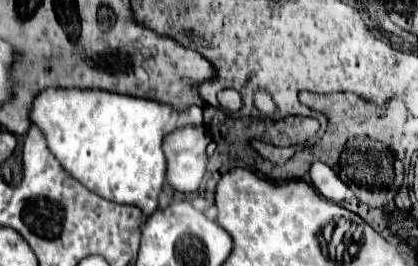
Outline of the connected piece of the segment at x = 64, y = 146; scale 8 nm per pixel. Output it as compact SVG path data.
M78 88L43 89L39 97L35 97L33 101L29 119L35 127L41 129L43 137L47 139L49 151L59 159L61 167L73 179L77 179L81 185L85 185L89 191L97 193L103 199L139 207L143 213L143 219L157 209L157 197L165 183L165 155L161 151L163 137L177 127L183 127L183 125L199 127L203 123L199 105L193 105L185 113L177 113L169 105L161 105L157 101L127 97L127 95L109 93L103 89Z

